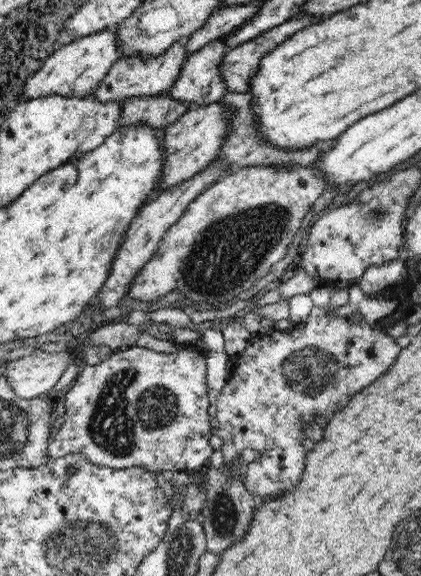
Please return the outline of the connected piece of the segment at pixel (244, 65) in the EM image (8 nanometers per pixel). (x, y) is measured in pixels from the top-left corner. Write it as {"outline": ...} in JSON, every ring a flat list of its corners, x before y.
{"outline":[[303,16,292,18,281,25,266,30,259,37,250,38,250,41,229,50,221,58,221,76,225,80,225,91,233,93,245,93,249,89,251,77,257,73,257,67,261,63,261,57,267,55,269,51,276,49,293,33,297,33,304,27,309,27,311,23,317,23,319,18,313,16]]}

